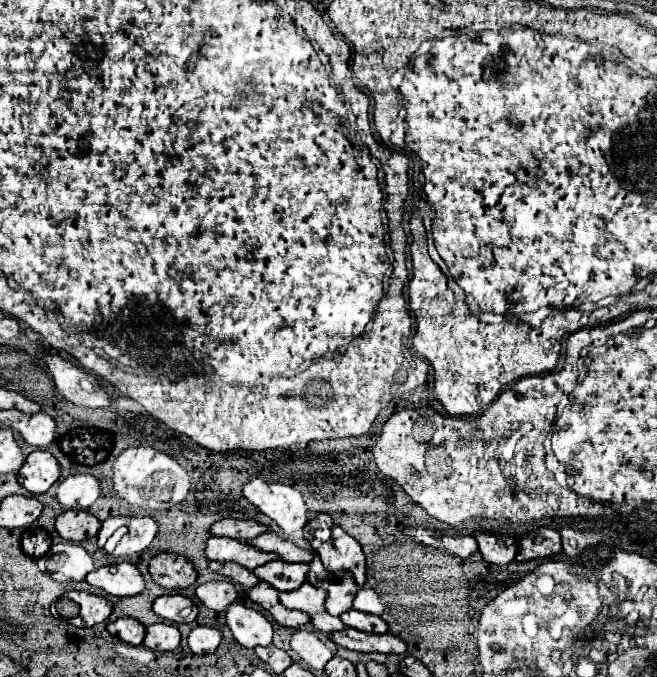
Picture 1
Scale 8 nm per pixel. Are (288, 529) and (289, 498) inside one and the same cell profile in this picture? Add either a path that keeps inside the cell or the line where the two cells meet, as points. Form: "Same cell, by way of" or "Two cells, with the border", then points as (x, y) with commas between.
Same cell, by way of (293, 510)

